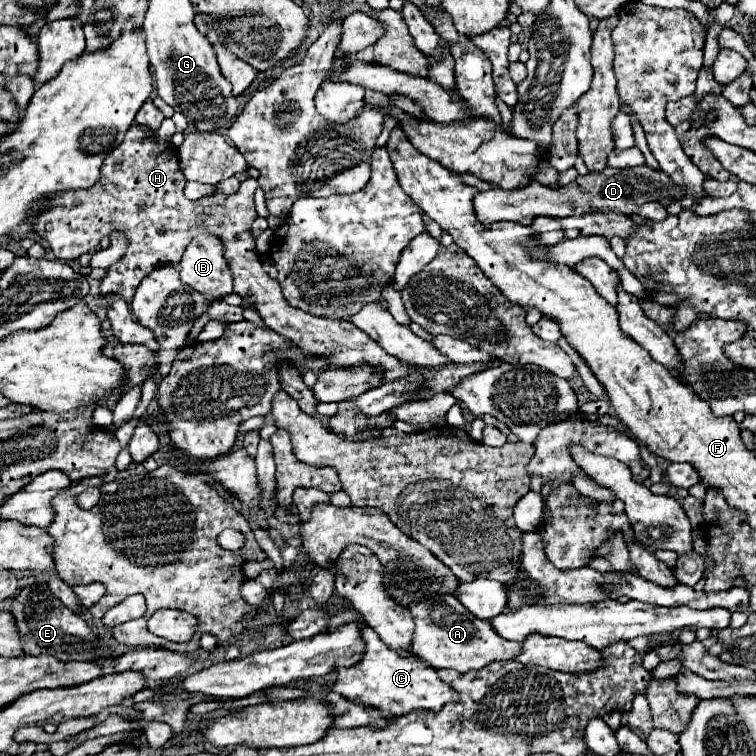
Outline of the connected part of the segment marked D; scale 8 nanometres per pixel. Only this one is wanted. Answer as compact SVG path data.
M646 164L636 168L604 168L602 172L590 172L586 176L578 176L574 182L570 182L564 188L548 188L540 182L532 182L526 188L518 190L502 190L502 188L490 188L488 192L480 192L474 198L476 216L484 226L490 226L498 220L510 220L524 226L530 226L534 218L538 216L550 216L550 218L566 218L566 216L580 216L584 212L616 212L634 216L638 214L638 208L646 202L660 202L664 208L670 206L674 200L686 198L668 176L660 170L652 170Z

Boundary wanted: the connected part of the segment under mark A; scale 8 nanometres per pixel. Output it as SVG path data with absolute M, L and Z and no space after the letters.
M440 596L430 604L430 616L416 618L416 632L414 632L414 654L418 654L424 662L432 668L452 668L460 674L470 670L486 668L492 662L514 660L522 652L520 642L508 642L500 638L488 620L474 618L456 596Z

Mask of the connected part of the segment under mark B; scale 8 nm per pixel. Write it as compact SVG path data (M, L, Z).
M200 232L186 248L180 266L180 280L200 292L208 302L232 294L232 272L222 256L222 242Z

